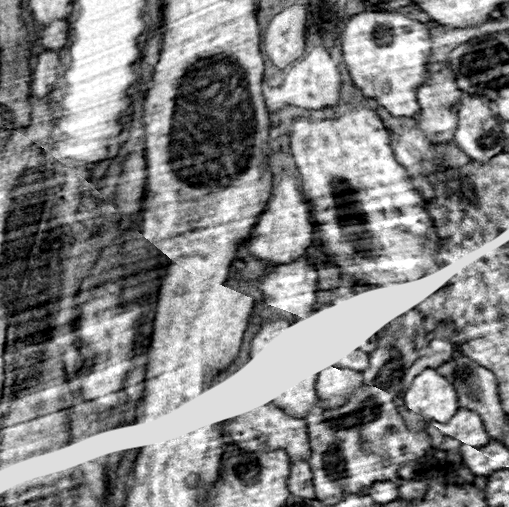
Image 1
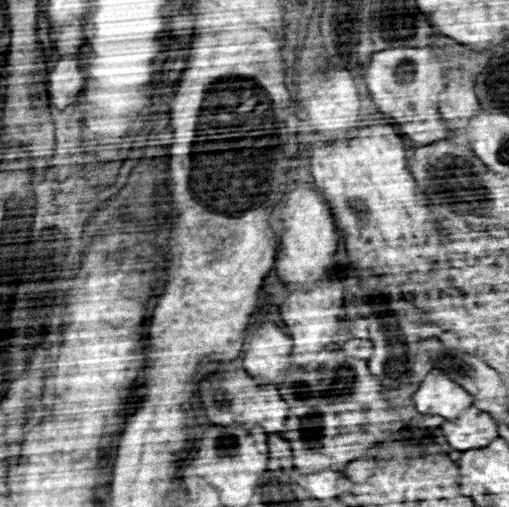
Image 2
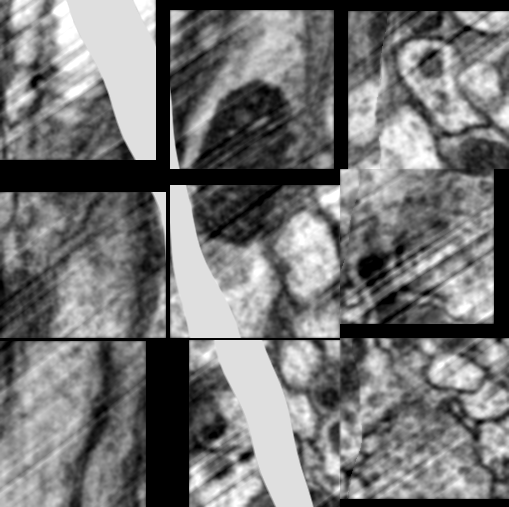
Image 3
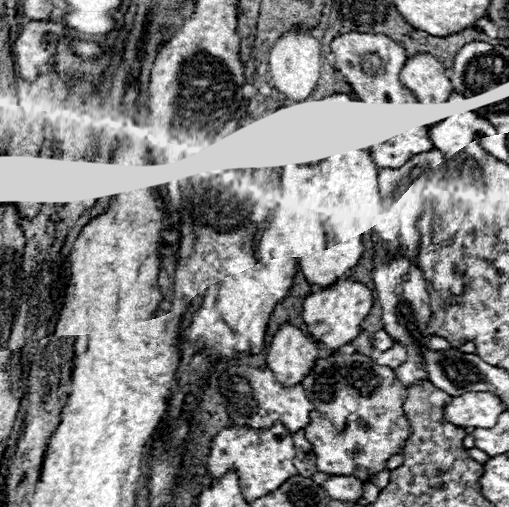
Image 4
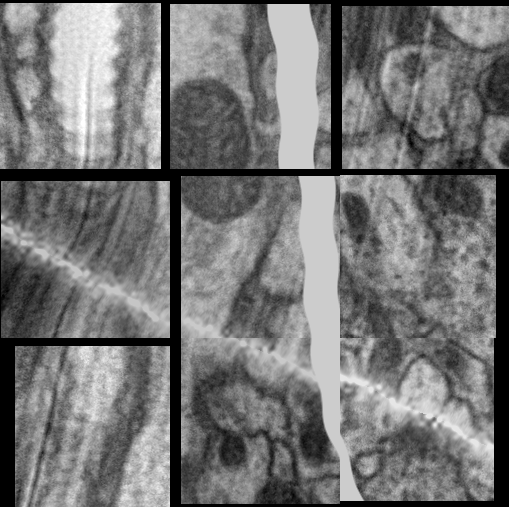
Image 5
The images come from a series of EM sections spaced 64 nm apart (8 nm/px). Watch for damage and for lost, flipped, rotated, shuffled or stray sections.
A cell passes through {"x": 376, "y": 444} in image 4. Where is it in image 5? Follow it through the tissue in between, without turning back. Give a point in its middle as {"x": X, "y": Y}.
{"x": 346, "y": 408}

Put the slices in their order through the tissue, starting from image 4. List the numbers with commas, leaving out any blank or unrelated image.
4, 3, 2, 5, 1

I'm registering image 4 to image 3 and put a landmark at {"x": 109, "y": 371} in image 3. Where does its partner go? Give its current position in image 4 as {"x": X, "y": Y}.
{"x": 181, "y": 361}

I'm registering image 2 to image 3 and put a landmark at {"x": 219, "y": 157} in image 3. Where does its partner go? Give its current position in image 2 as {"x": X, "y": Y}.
{"x": 216, "y": 137}

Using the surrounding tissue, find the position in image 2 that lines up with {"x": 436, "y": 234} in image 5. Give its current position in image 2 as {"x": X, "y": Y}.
{"x": 448, "y": 236}

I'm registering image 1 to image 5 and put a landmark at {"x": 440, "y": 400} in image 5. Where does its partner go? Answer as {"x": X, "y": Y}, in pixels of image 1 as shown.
{"x": 449, "y": 409}

